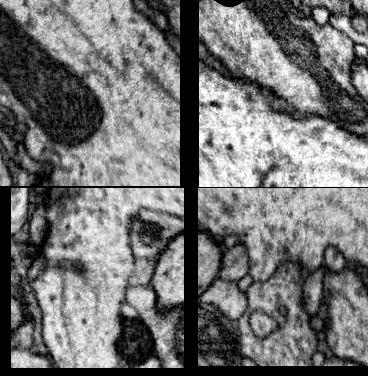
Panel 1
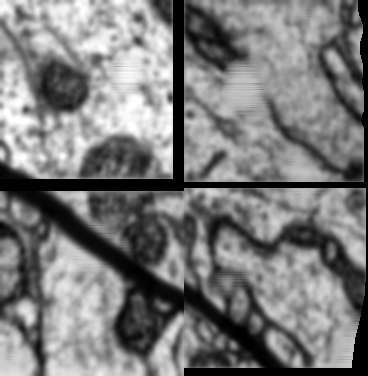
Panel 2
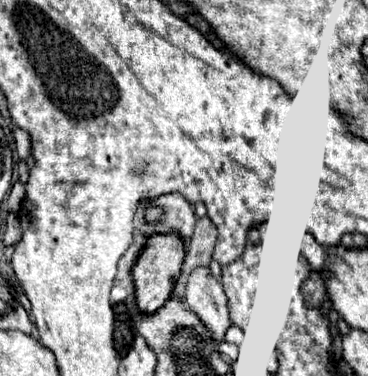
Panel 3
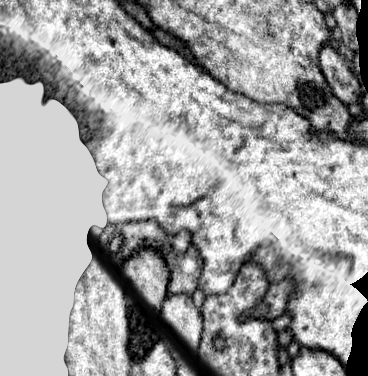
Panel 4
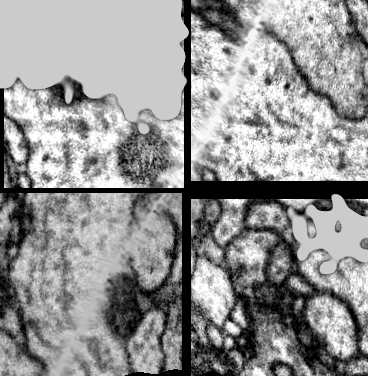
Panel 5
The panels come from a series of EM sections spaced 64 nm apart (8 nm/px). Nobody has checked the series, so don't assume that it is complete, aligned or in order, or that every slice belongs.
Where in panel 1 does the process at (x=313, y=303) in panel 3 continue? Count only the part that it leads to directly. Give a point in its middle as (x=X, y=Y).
(x=313, y=289)

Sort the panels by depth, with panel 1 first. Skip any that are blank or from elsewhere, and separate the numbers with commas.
1, 4, 3, 5, 2

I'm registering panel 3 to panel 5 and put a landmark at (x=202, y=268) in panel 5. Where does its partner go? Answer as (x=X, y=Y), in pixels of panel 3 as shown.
(x=198, y=290)

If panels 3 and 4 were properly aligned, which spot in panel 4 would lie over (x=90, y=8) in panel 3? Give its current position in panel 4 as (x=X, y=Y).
(x=60, y=30)

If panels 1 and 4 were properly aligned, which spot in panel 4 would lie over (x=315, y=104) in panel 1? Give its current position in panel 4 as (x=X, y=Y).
(x=278, y=87)

